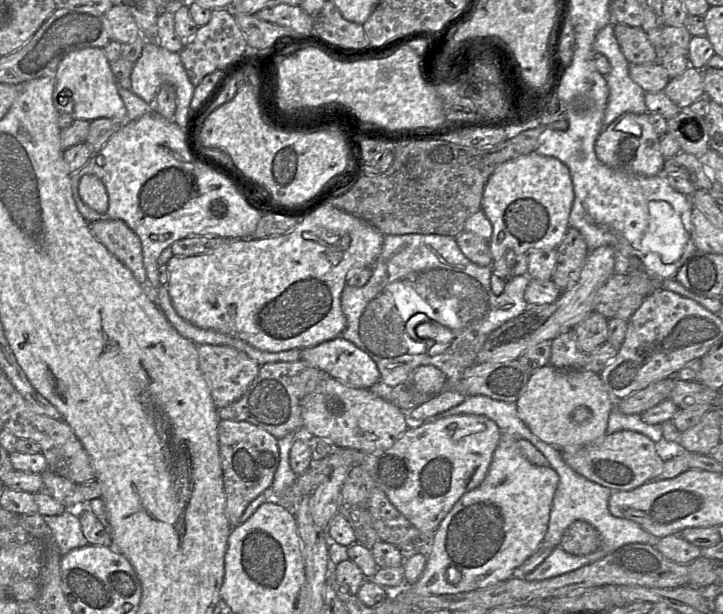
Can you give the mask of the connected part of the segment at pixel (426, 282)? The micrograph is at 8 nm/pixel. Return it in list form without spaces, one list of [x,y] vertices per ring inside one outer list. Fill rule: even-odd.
[[[410,233],[410,234],[401,234],[401,235],[385,235],[384,242],[382,246],[381,253],[379,254],[378,258],[374,263],[374,269],[372,276],[368,280],[368,282],[362,287],[353,287],[345,285],[342,294],[341,294],[341,310],[346,317],[346,327],[341,333],[340,336],[351,341],[360,349],[364,350],[369,356],[375,361],[379,372],[381,374],[380,383],[394,387],[400,383],[404,383],[409,381],[410,375],[412,371],[421,365],[434,365],[438,369],[440,369],[451,383],[456,383],[459,378],[462,376],[463,372],[476,364],[477,354],[483,347],[486,338],[488,335],[503,325],[505,322],[515,318],[516,316],[520,315],[528,306],[524,298],[524,292],[529,284],[529,276],[527,274],[514,276],[508,279],[505,283],[504,289],[500,294],[495,294],[492,290],[491,286],[491,275],[492,275],[492,268],[491,266],[479,266],[469,260],[459,248],[455,237],[449,235],[439,235],[439,234],[418,234],[418,233]],[[416,313],[424,313],[430,319],[434,320],[442,327],[445,328],[446,335],[446,342],[447,344],[434,344],[434,341],[430,339],[421,339],[419,338],[414,331],[408,330],[407,324],[410,318]]]

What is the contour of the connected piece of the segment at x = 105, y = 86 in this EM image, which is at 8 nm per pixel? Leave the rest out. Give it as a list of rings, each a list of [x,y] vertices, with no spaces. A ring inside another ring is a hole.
[[[88,47],[68,53],[55,72],[53,103],[59,113],[70,114],[74,120],[92,121],[110,118],[126,121],[126,107],[119,95],[118,84],[111,70],[111,62],[102,48]]]

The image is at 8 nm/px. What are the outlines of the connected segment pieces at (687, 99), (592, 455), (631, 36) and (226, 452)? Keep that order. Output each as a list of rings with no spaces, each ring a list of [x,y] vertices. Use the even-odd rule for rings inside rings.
[[[689,66],[681,75],[670,79],[663,91],[680,109],[687,108],[705,96],[703,73]]]
[[[622,430],[605,434],[601,439],[585,445],[577,451],[561,451],[564,461],[577,473],[613,491],[630,491],[651,480],[663,470],[664,460],[657,452],[657,444],[639,432]]]
[[[618,23],[614,25],[614,36],[630,64],[650,64],[659,61],[660,52],[652,45],[641,27]]]
[[[219,419],[218,445],[223,473],[225,494],[225,514],[234,528],[240,524],[240,518],[248,504],[272,485],[279,464],[277,439],[251,423]]]

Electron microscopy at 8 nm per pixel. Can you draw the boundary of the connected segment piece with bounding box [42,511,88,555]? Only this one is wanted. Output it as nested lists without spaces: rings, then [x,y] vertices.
[[[65,511],[57,516],[42,516],[57,542],[61,555],[71,550],[88,545],[85,539],[79,517]]]

